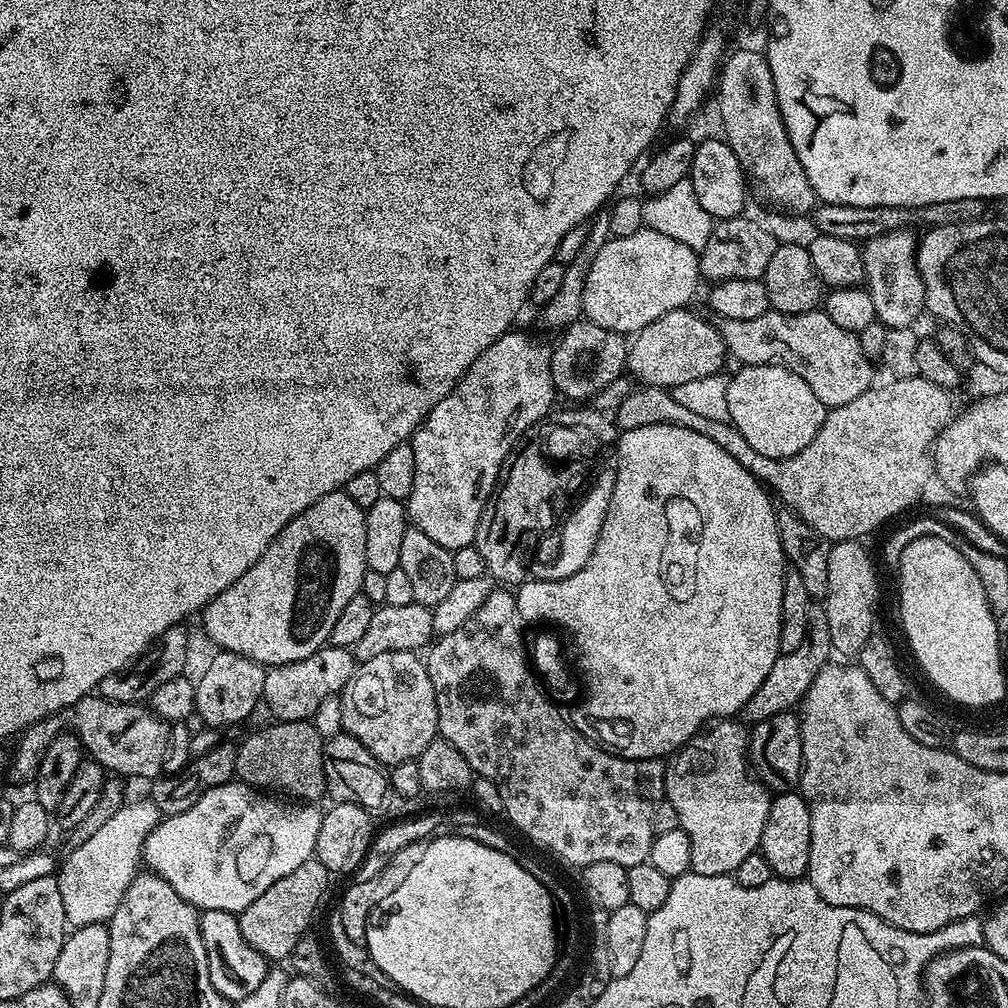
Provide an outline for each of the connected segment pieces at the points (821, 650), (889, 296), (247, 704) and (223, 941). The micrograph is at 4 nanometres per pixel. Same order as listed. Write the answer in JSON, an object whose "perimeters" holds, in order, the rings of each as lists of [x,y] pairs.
{"perimeters":[[[[814,606],[810,610],[806,638],[802,638],[802,646],[798,646],[798,650],[781,652],[776,657],[774,666],[770,666],[770,674],[766,674],[762,686],[758,686],[758,690],[754,690],[752,697],[744,703],[743,719],[749,725],[755,726],[763,720],[769,720],[774,714],[793,711],[810,690],[810,682],[818,678],[820,671],[833,659],[833,656],[830,626],[826,626],[826,614],[823,607]]],[[[907,227],[896,232],[884,233],[863,245],[864,278],[866,289],[872,296],[875,319],[885,328],[911,328],[920,312],[925,311],[924,287],[916,265],[917,233]]],[[[223,650],[209,662],[196,686],[196,712],[202,716],[205,725],[225,730],[231,724],[240,724],[261,703],[264,694],[265,665],[256,664],[250,658]]],[[[203,910],[200,912],[200,933],[202,942],[206,946],[206,958],[208,959],[208,969],[210,970],[210,982],[214,982],[214,990],[222,994],[226,999],[233,1002],[244,1000],[254,990],[258,988],[266,978],[270,970],[269,961],[264,959],[258,950],[254,950],[244,938],[240,930],[240,922],[237,913],[227,912],[226,910]]]]}

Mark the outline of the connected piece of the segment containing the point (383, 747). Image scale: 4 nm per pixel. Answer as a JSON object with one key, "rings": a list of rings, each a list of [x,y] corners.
{"rings":[[[415,652],[378,654],[378,658],[363,661],[346,682],[344,691],[339,693],[339,700],[339,727],[358,738],[358,742],[362,742],[362,746],[366,746],[366,750],[385,766],[417,759],[429,742],[437,739],[438,706],[434,686],[430,682],[427,663]]]}

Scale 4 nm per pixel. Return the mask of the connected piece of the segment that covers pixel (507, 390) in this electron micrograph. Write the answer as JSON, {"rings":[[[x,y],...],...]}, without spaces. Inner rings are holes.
{"rings":[[[516,331],[503,332],[494,343],[486,346],[486,350],[482,350],[482,354],[478,354],[478,358],[469,366],[462,379],[452,387],[450,394],[446,394],[446,398],[439,400],[428,411],[419,428],[412,434],[410,443],[414,450],[414,490],[410,490],[410,498],[406,501],[408,518],[411,527],[422,530],[422,534],[427,534],[432,541],[438,542],[438,546],[449,550],[466,547],[475,541],[478,522],[482,518],[482,510],[486,506],[486,502],[492,497],[492,487],[496,484],[502,462],[508,457],[510,450],[518,442],[521,434],[528,428],[533,428],[539,424],[549,415],[548,407],[551,406],[552,399],[557,399],[558,396],[556,387],[552,385],[552,348],[549,345],[544,345],[540,340],[531,340],[524,332]]]}

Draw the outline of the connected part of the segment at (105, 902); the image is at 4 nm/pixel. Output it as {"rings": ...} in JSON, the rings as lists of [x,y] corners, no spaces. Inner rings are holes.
{"rings":[[[151,798],[129,799],[118,810],[118,814],[99,827],[95,835],[67,853],[68,857],[58,871],[58,879],[62,906],[68,915],[69,925],[81,928],[87,924],[104,924],[112,919],[114,910],[118,910],[136,876],[148,833],[155,830],[161,819],[158,806],[154,806]]]}

